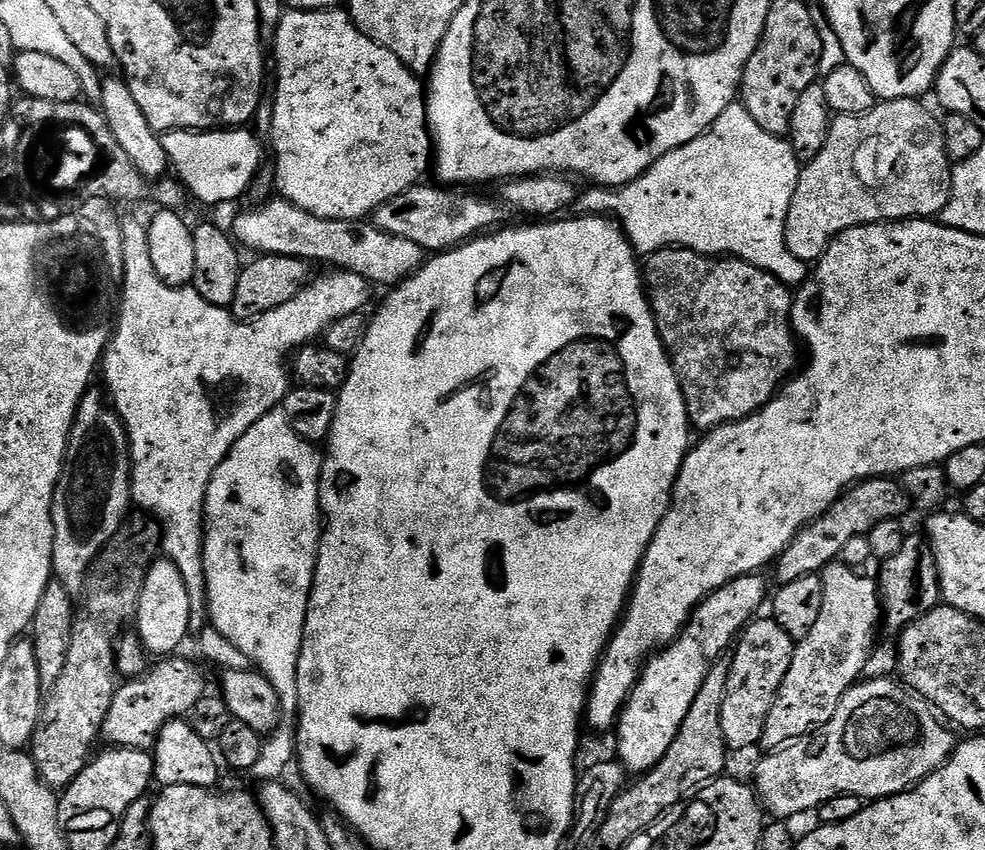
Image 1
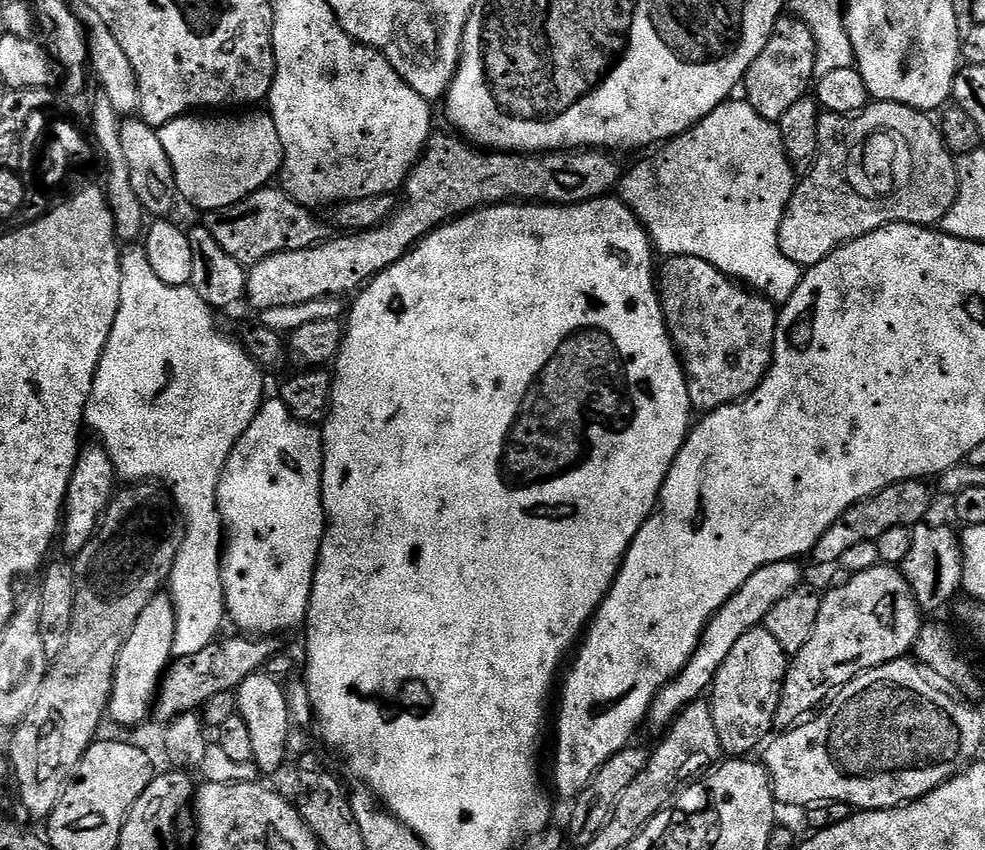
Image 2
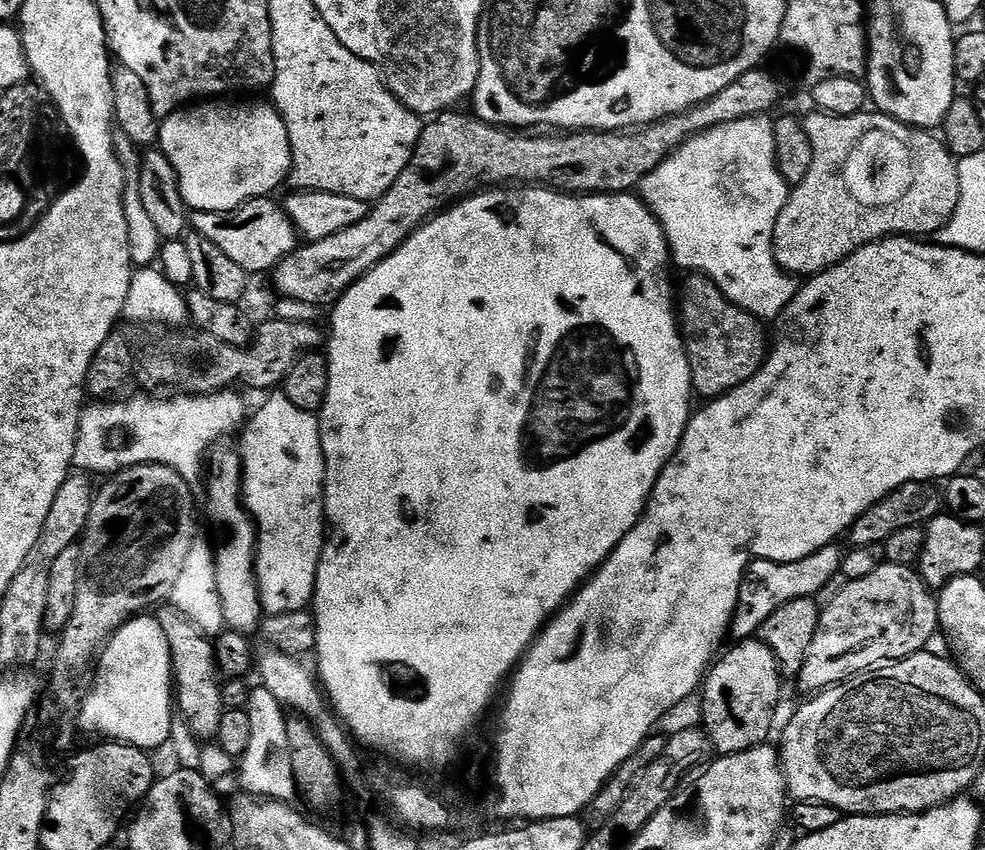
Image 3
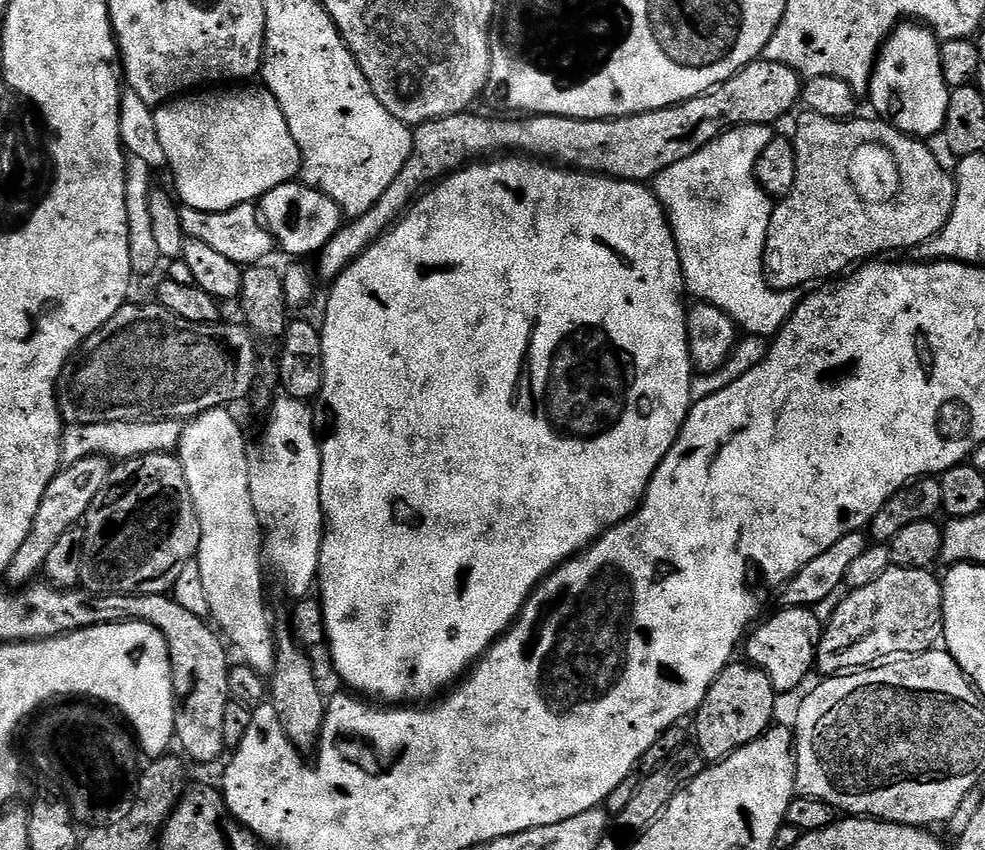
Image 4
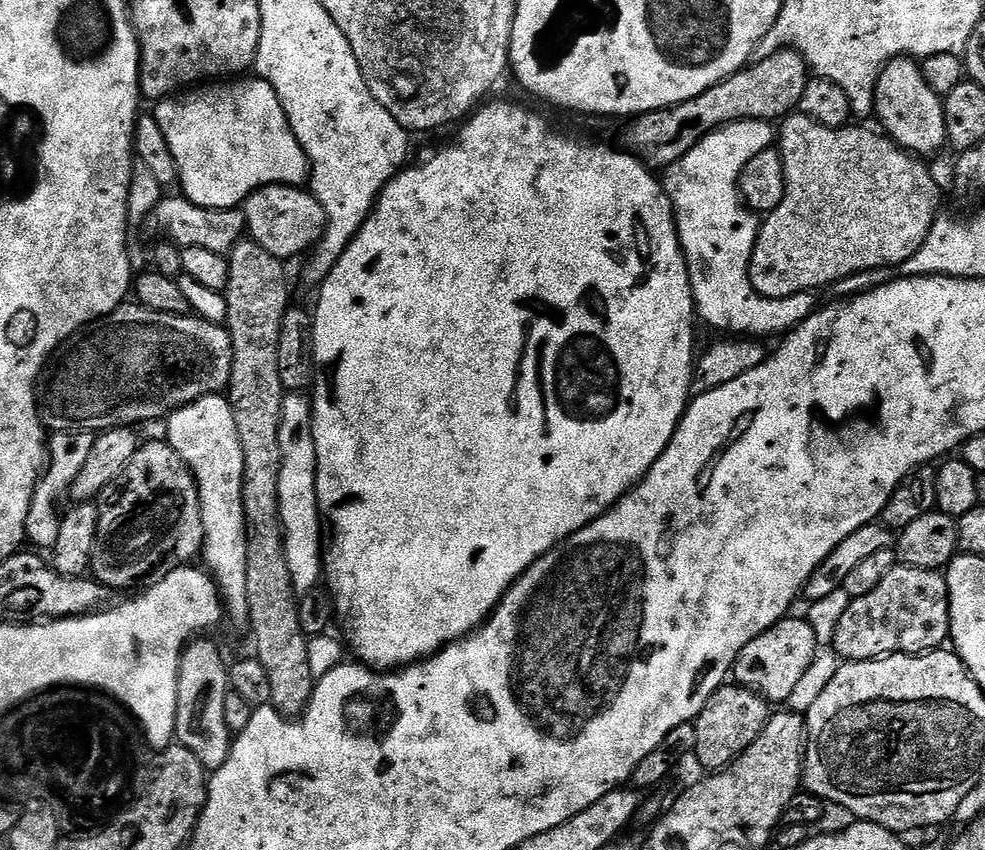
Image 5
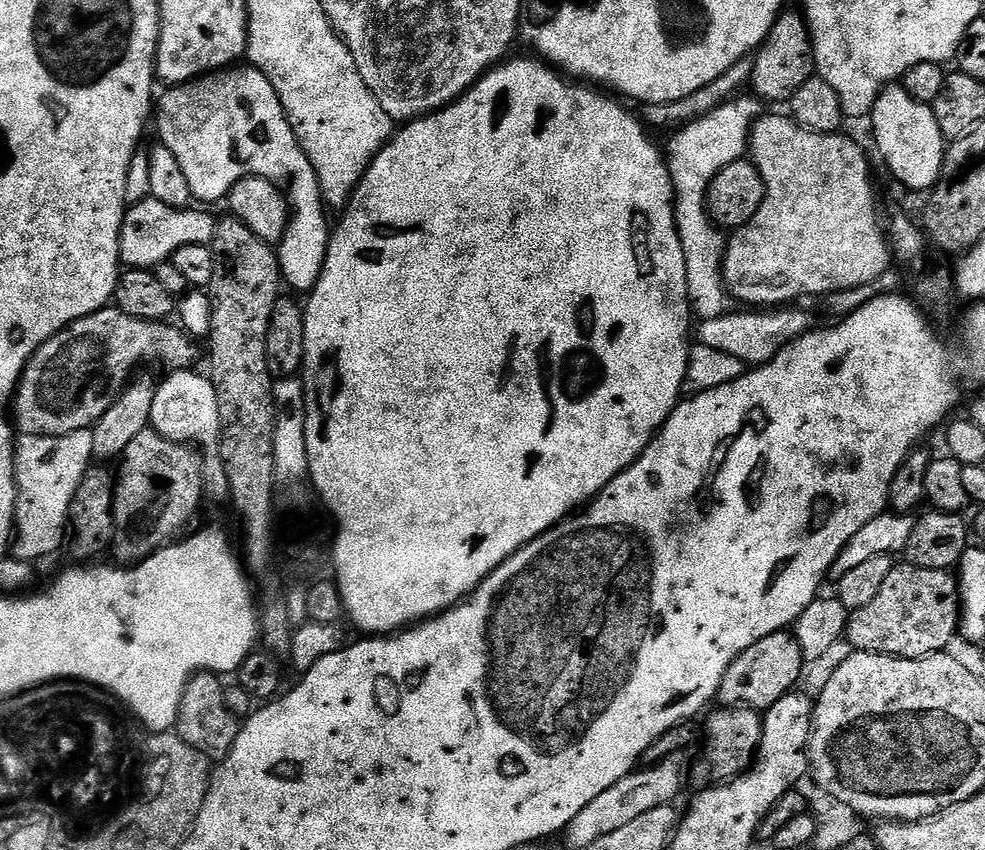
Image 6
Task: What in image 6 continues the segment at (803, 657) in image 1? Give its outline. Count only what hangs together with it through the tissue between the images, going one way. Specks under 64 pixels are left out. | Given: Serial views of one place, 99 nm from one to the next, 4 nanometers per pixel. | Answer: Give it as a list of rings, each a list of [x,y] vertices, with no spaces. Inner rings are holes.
[[[904,562],[893,567],[882,590],[866,606],[851,613],[846,639],[858,652],[922,659],[945,651],[947,643],[958,636],[960,627],[960,585],[951,571],[926,570]]]

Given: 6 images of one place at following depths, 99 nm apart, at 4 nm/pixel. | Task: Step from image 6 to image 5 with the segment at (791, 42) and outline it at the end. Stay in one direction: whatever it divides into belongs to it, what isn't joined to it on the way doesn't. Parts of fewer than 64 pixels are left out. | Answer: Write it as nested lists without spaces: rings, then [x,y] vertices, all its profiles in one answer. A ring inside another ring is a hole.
[[[779,48],[770,58],[749,63],[702,94],[669,108],[642,112],[624,132],[623,147],[653,170],[666,170],[678,162],[703,136],[736,120],[780,122],[793,115],[810,79],[808,63],[792,48]]]

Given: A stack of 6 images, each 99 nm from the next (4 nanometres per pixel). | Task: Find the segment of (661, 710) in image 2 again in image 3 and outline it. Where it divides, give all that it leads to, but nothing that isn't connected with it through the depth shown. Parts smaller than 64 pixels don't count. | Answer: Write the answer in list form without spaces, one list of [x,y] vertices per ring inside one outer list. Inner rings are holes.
[[[839,543],[827,544],[806,558],[798,558],[798,562],[753,559],[740,584],[738,602],[732,615],[731,639],[736,642],[753,639],[759,633],[762,622],[766,622],[778,606],[786,606],[786,602],[794,602],[794,598],[815,598],[826,582],[840,572],[845,554],[845,549],[840,547]]]

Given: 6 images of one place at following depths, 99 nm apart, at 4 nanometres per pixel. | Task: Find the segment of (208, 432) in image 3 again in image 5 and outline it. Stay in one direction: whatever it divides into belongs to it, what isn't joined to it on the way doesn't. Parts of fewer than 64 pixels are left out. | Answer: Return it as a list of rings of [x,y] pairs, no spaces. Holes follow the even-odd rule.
[[[58,432],[47,441],[46,444],[46,467],[43,469],[40,481],[32,491],[30,502],[30,514],[26,514],[26,526],[24,535],[27,543],[37,544],[37,549],[55,549],[58,530],[60,529],[61,509],[56,509],[63,496],[67,497],[70,485],[77,472],[82,468],[82,462],[86,462],[86,454],[90,454],[90,446],[94,439],[90,432]]]

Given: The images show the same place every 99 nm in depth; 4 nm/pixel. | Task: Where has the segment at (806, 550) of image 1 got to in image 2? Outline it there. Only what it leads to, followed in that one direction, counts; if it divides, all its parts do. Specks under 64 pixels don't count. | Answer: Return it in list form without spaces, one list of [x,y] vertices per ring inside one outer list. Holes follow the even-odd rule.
[[[923,479],[903,480],[890,486],[885,492],[877,492],[875,496],[858,502],[822,538],[818,538],[815,548],[812,549],[811,559],[816,559],[820,564],[839,565],[842,554],[851,550],[857,542],[870,542],[882,538],[886,530],[894,530],[894,526],[915,528],[916,525],[925,523],[929,519],[928,511],[932,508],[932,492],[927,488]]]

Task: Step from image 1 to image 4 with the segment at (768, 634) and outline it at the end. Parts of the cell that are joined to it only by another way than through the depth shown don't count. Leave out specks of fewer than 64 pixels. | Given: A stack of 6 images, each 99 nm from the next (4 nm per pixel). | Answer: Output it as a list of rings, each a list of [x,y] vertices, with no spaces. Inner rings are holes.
[[[747,662],[729,664],[722,670],[722,674],[718,674],[718,678],[710,686],[706,698],[694,713],[694,721],[696,720],[694,747],[696,751],[705,761],[715,762],[724,760],[742,746],[754,742],[759,736],[763,736],[769,728],[773,727],[772,715],[776,712],[776,700],[778,700],[778,693],[774,690],[770,678],[766,678],[766,674],[761,668],[755,668],[753,664]]]

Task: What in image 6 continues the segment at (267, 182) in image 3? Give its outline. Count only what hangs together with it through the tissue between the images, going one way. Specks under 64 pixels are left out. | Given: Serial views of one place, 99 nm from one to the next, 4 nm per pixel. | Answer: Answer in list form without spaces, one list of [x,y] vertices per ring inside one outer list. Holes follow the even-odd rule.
[[[233,66],[186,84],[169,87],[165,92],[168,93],[161,100],[159,97],[158,107],[154,112],[154,128],[156,124],[157,130],[160,131],[159,143],[166,145],[170,154],[178,158],[178,166],[182,166],[186,174],[186,182],[190,182],[193,197],[197,201],[208,200],[219,188],[227,190],[235,186],[246,173],[266,178],[283,190],[288,197],[290,215],[284,237],[278,241],[280,274],[287,287],[289,284],[294,291],[301,294],[311,292],[324,269],[328,257],[328,243],[334,228],[331,223],[328,225],[330,212],[324,203],[324,192],[320,189],[318,174],[314,166],[310,166],[310,158],[306,158],[295,130],[282,110],[282,102],[274,86],[270,86],[268,79],[257,68]]]

